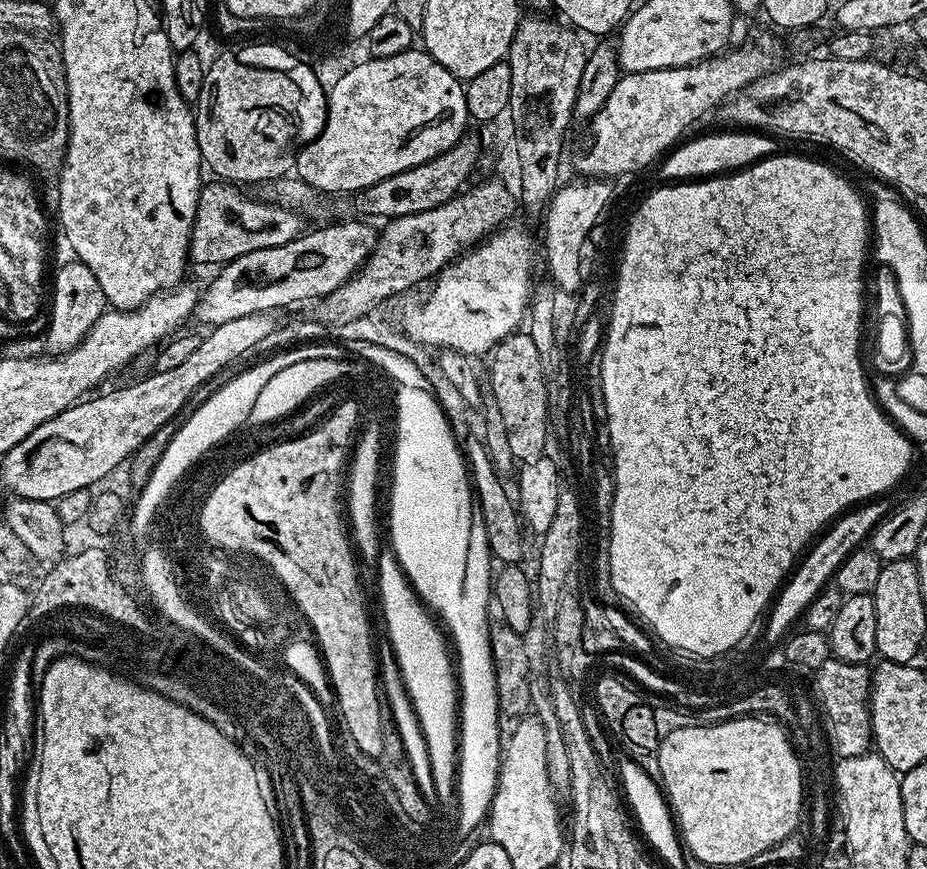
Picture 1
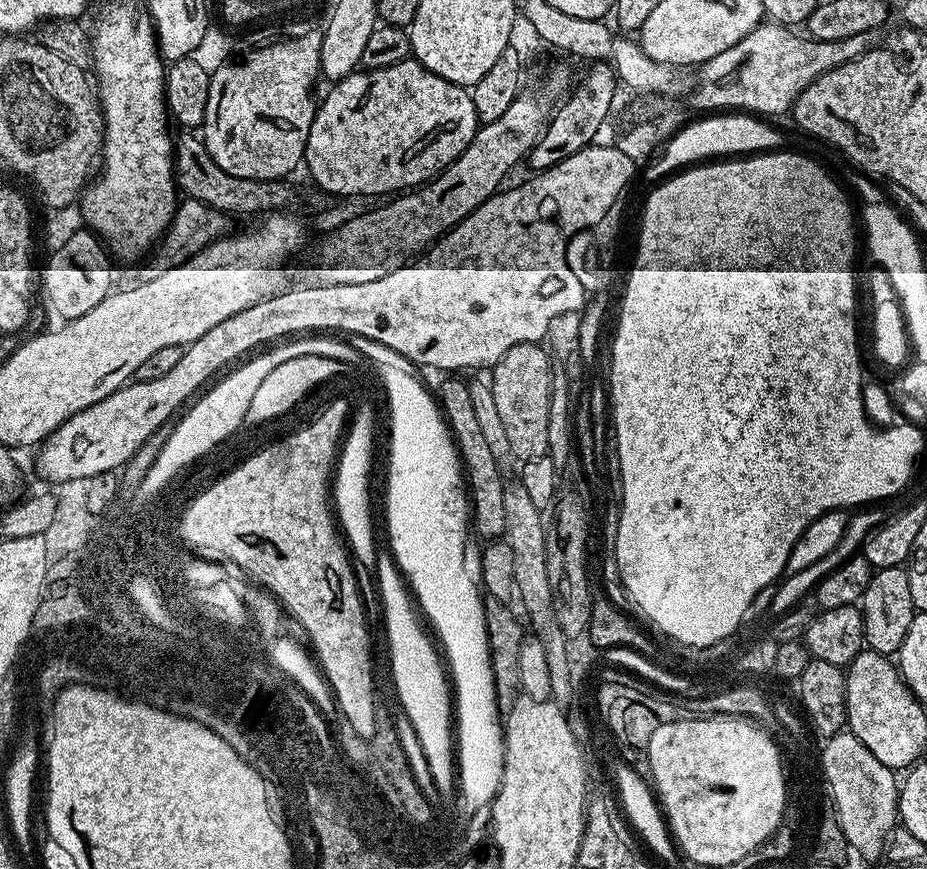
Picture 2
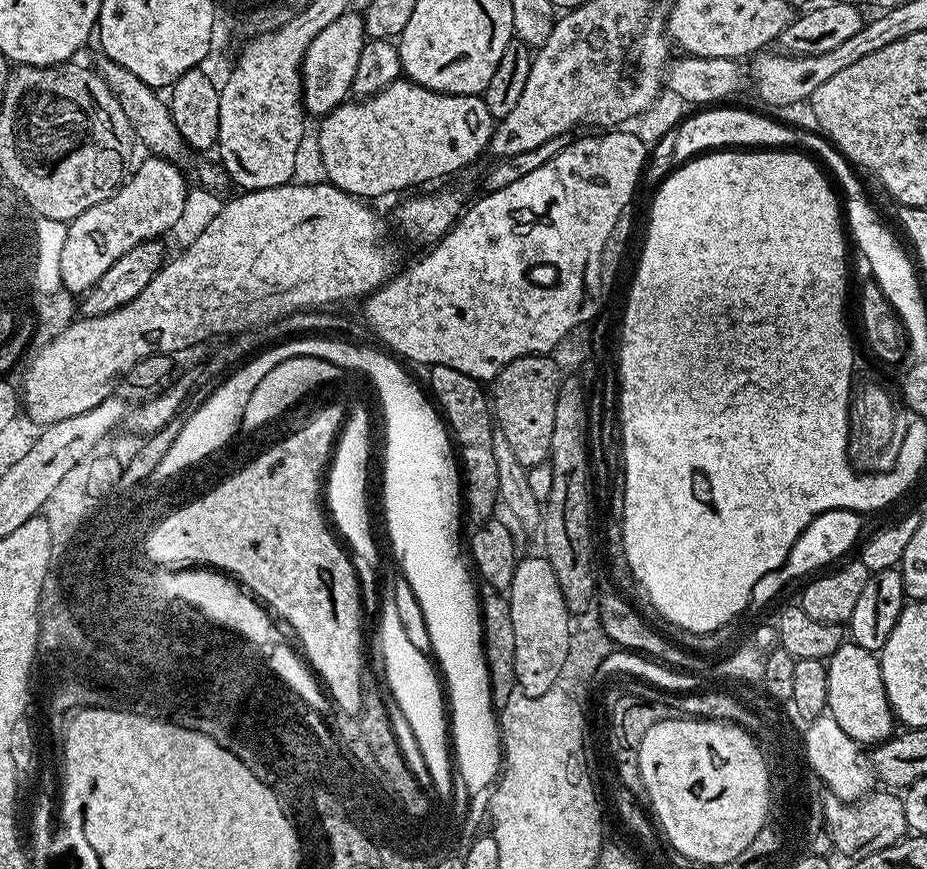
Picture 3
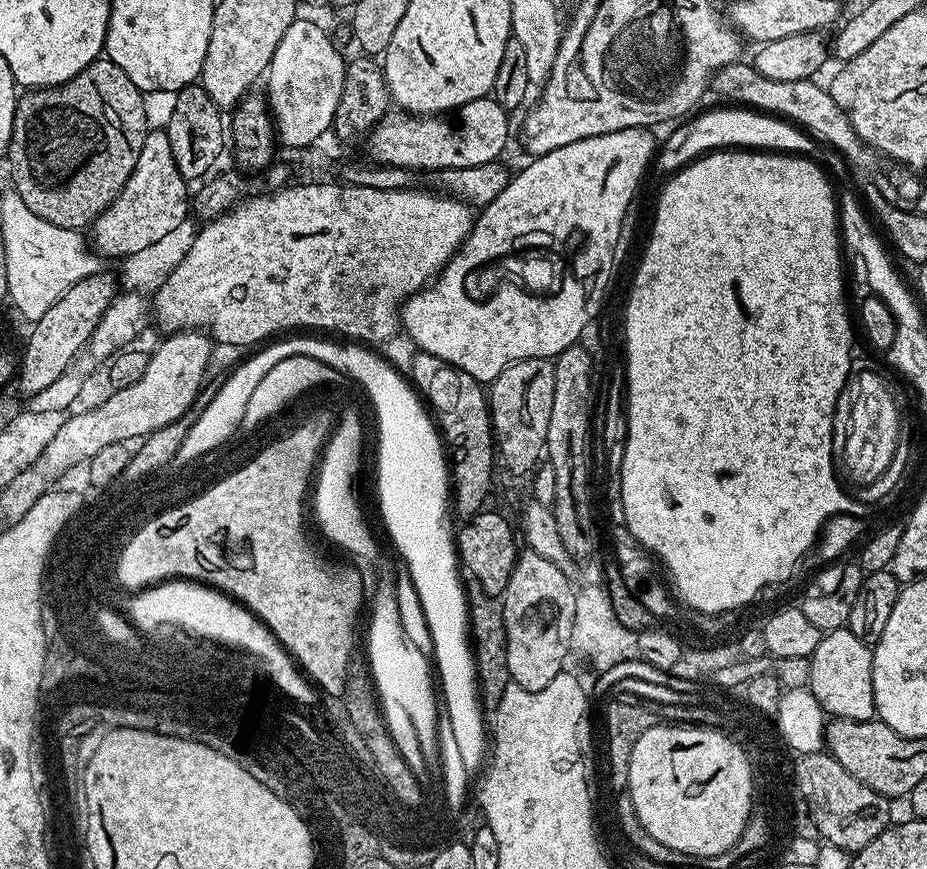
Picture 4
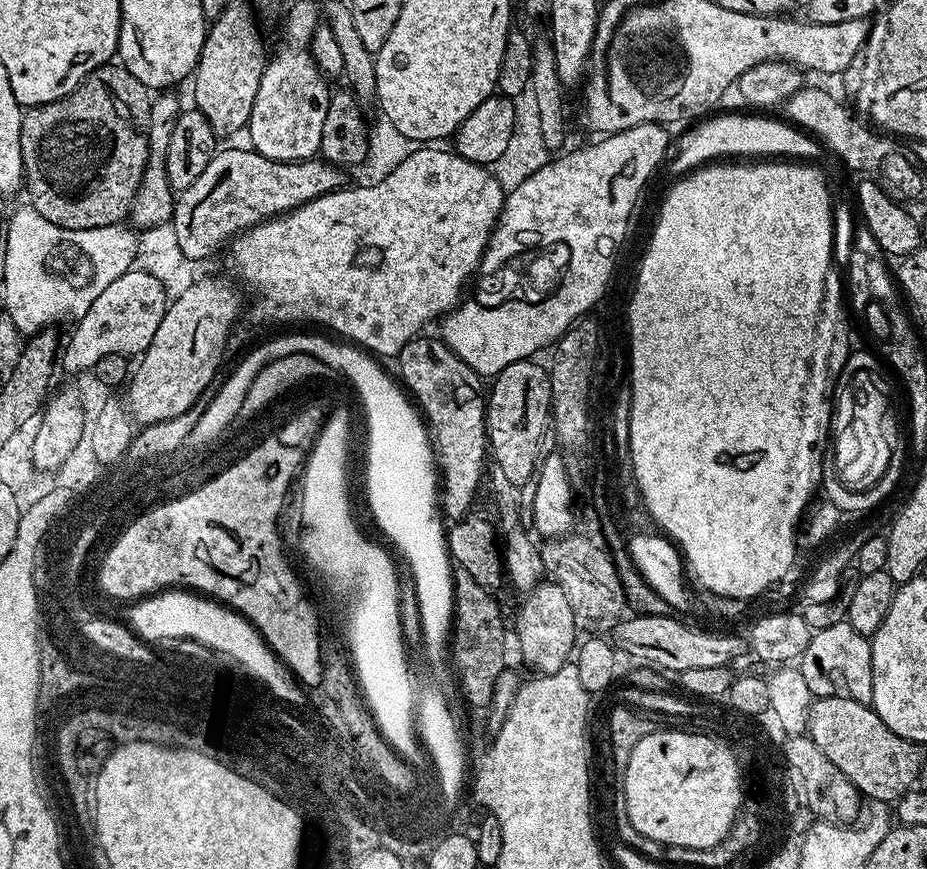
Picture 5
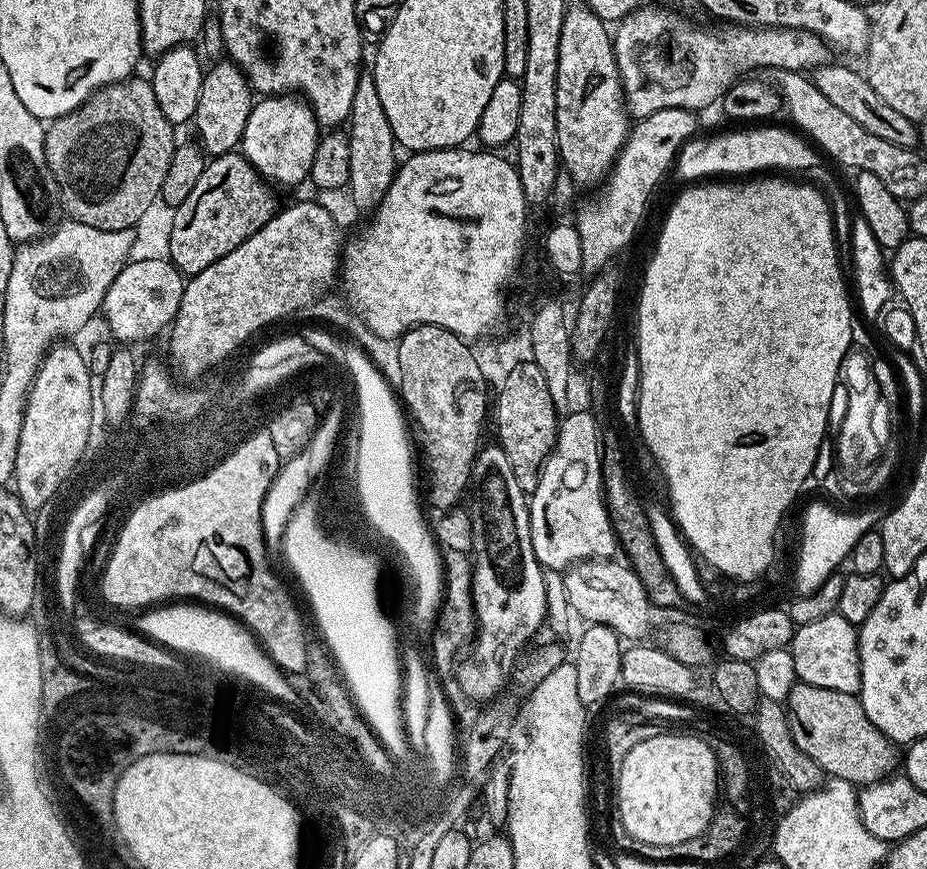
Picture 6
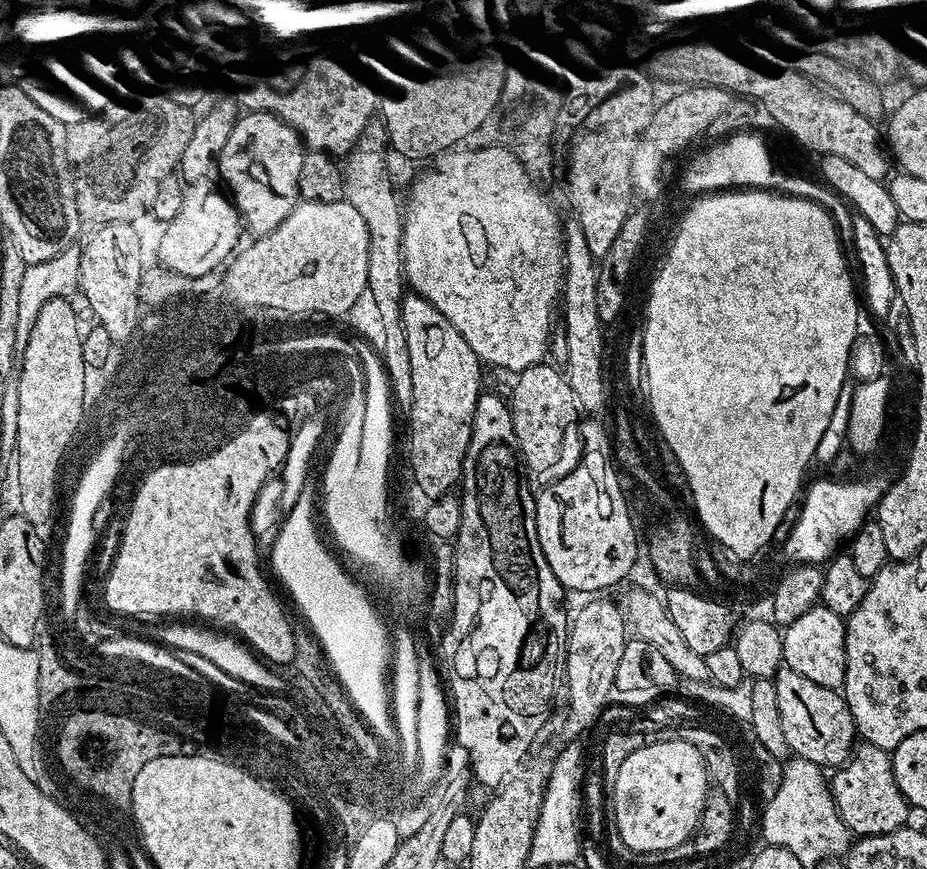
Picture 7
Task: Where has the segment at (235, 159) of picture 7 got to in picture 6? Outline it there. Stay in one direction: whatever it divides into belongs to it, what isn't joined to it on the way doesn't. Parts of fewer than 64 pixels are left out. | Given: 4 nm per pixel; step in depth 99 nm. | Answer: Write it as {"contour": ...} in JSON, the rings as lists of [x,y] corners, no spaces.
{"contour":[[[292,94],[265,96],[253,103],[250,118],[246,118],[239,151],[268,184],[292,188],[309,179],[308,171],[314,162],[316,143],[321,135],[321,125],[317,124],[312,107],[303,99]]]}

